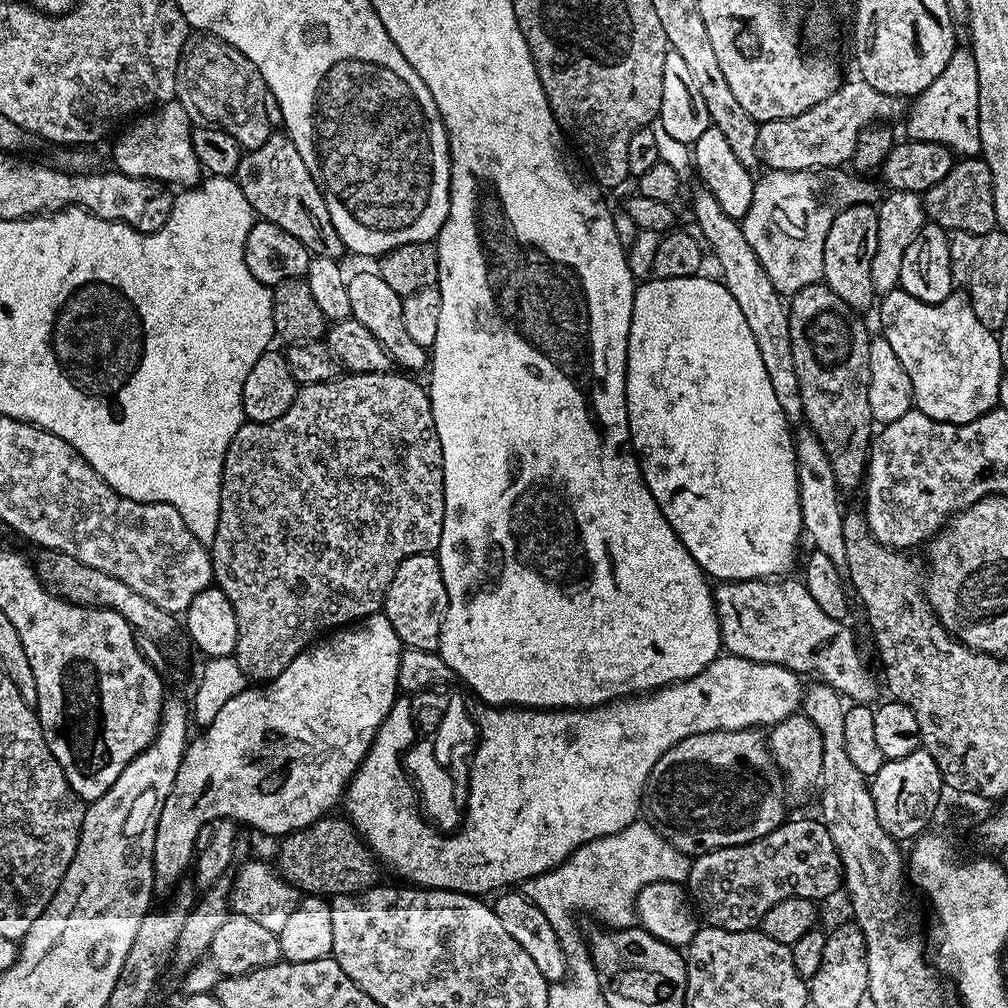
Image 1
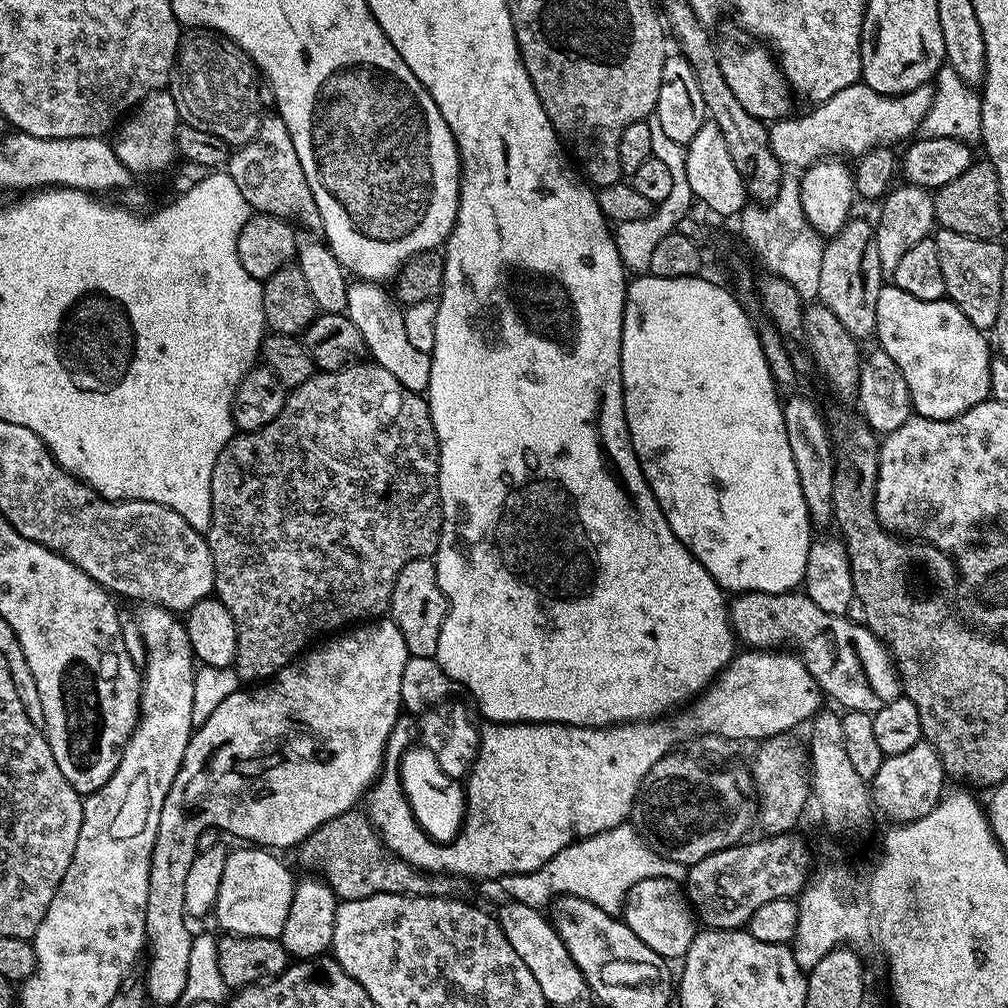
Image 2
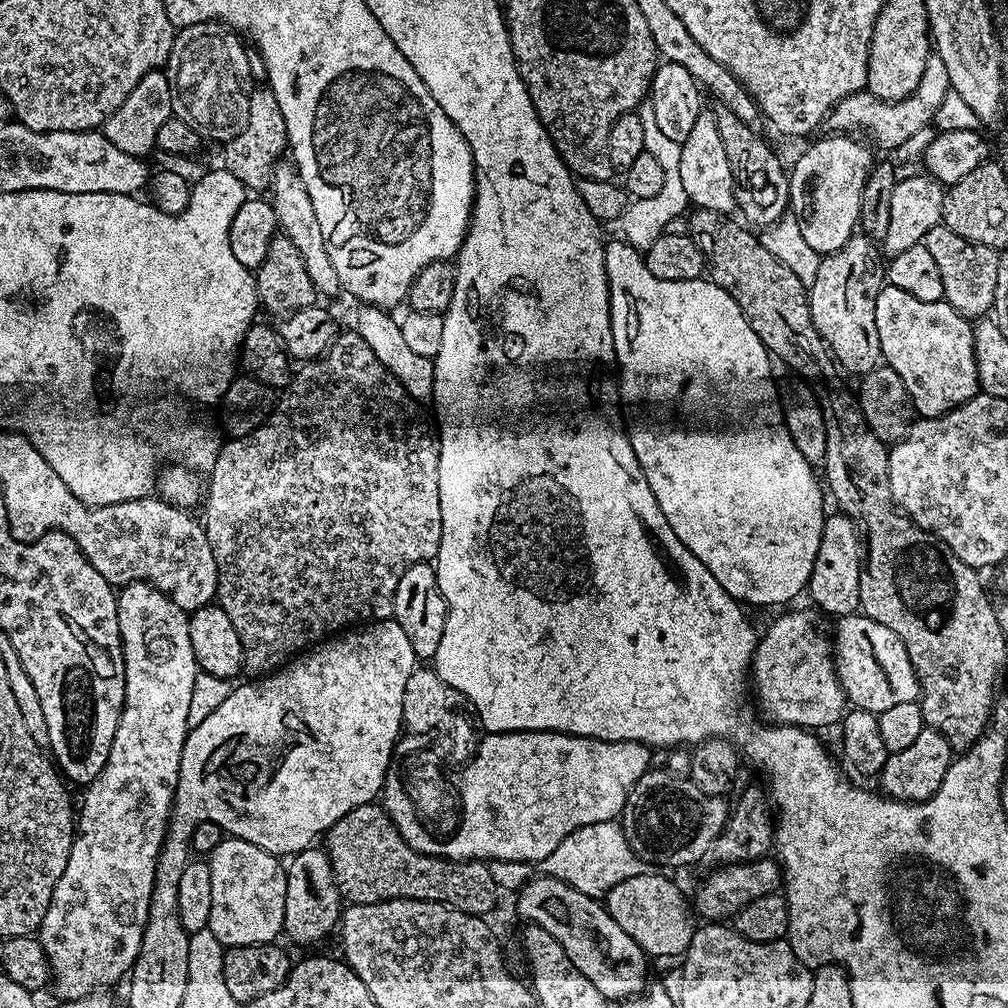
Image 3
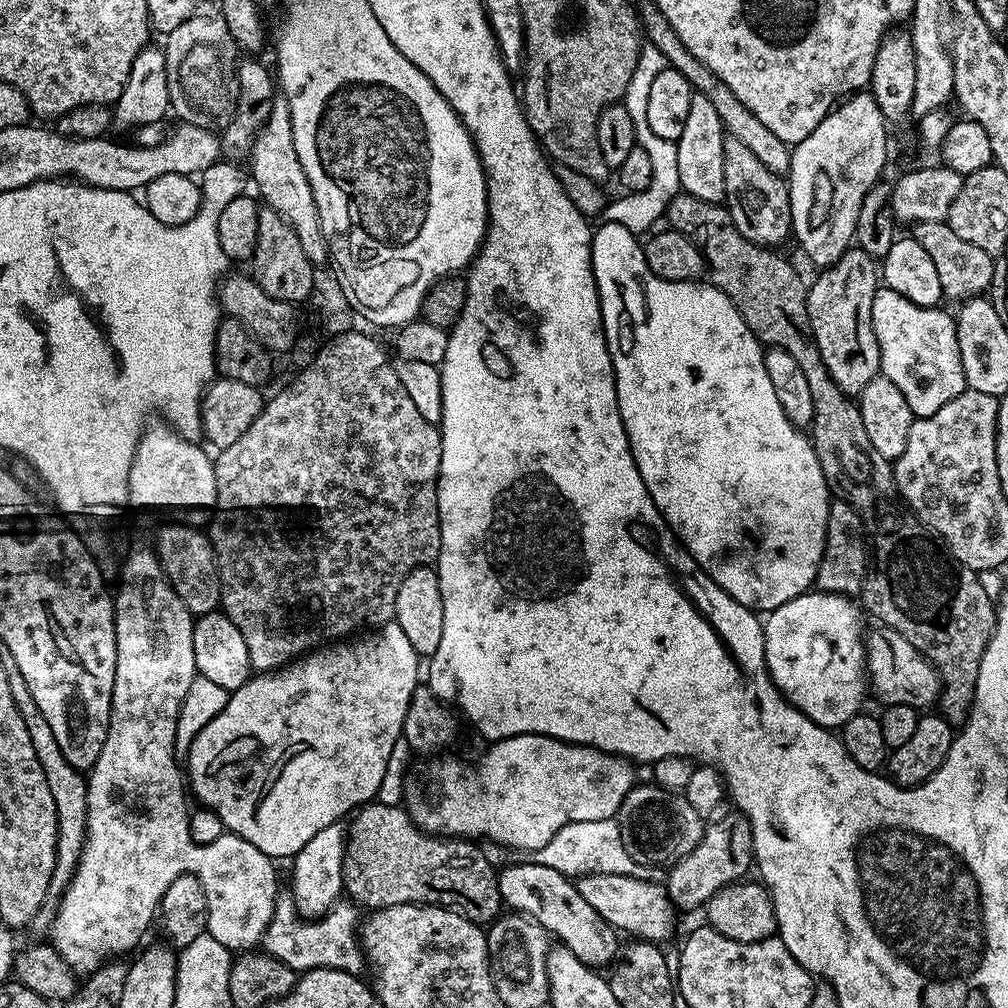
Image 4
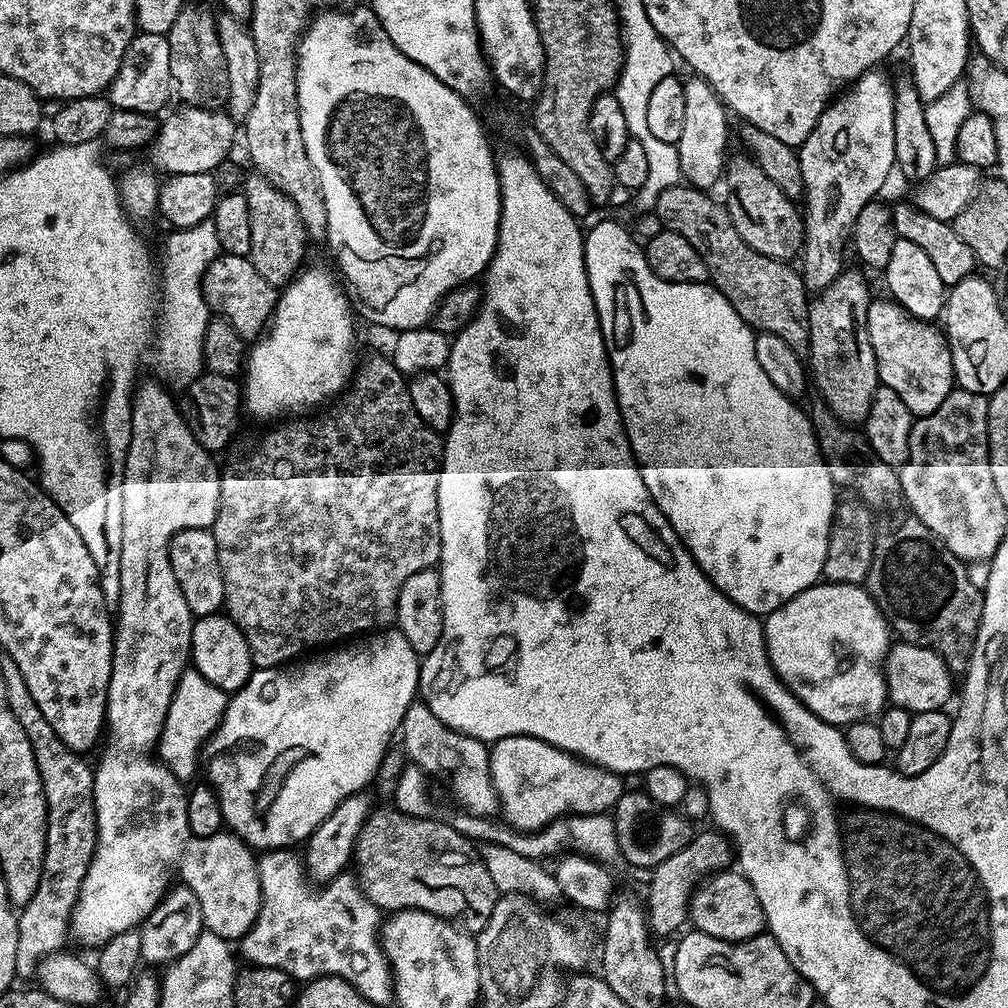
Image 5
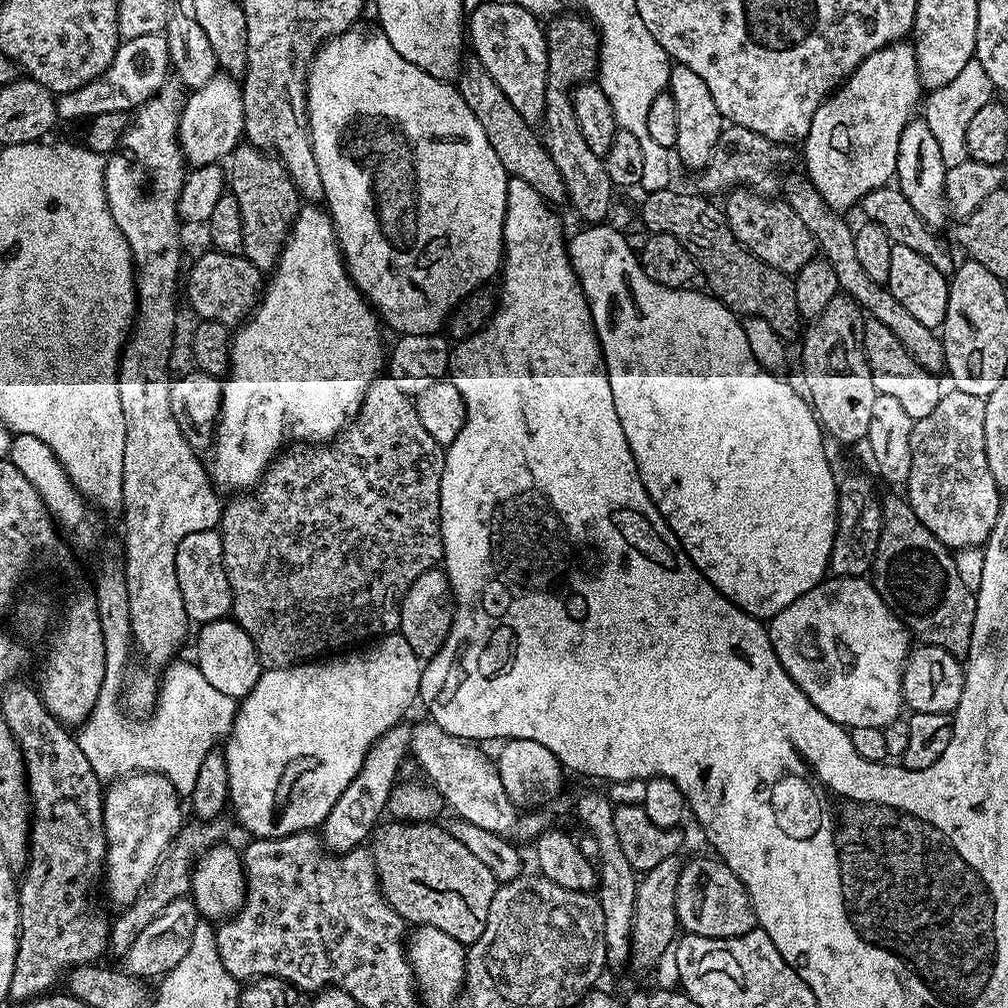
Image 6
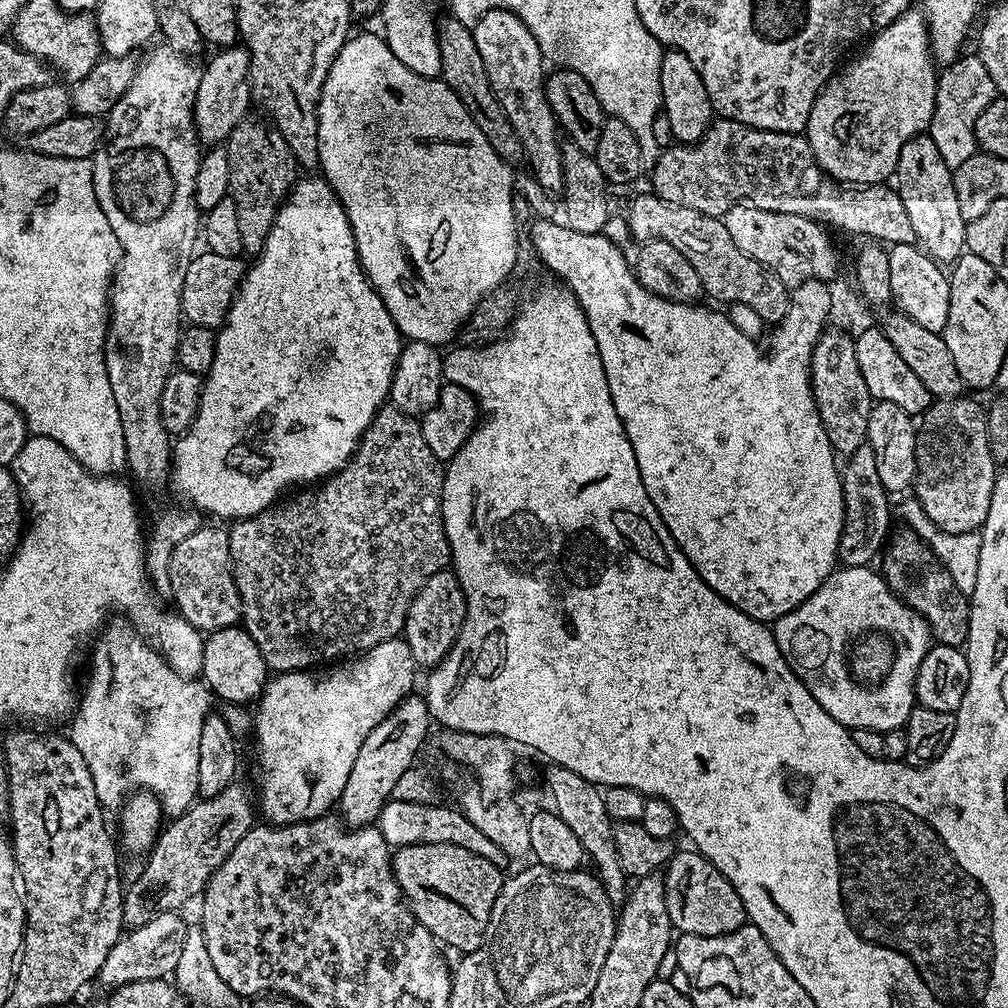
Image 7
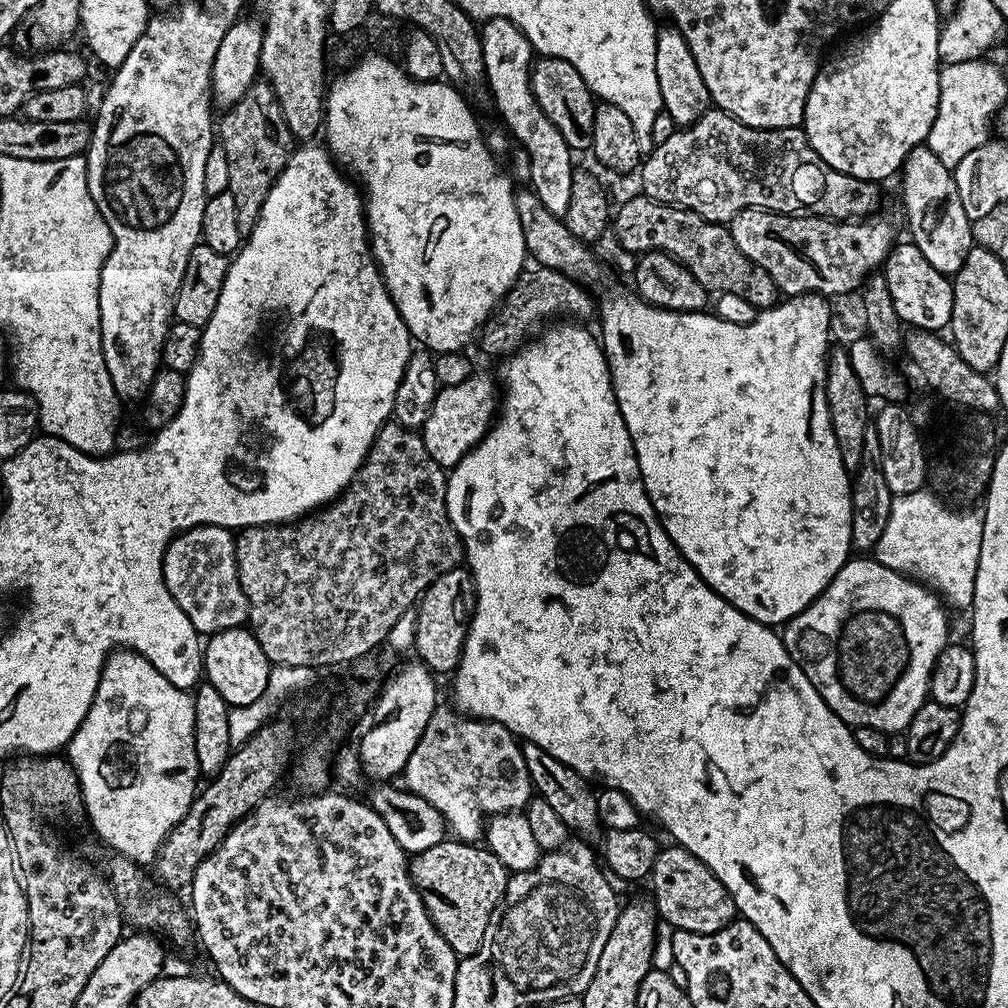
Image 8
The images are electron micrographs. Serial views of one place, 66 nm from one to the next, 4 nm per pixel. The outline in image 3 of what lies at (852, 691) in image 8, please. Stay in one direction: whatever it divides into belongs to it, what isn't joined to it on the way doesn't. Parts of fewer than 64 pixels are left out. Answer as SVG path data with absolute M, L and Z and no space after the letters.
M788 612L780 616L765 632L756 645L756 653L752 655L750 669L750 684L754 689L754 696L760 699L759 711L769 716L773 725L795 724L797 728L805 730L820 730L839 725L846 711L846 697L840 677L836 675L834 663L834 648L822 633L816 629L816 624L804 612Z

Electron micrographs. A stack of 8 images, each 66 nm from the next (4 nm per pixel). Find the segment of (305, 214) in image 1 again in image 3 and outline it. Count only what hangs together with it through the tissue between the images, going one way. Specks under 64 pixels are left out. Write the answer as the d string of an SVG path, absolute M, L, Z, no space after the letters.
M260 86L250 95L250 115L242 134L238 134L233 140L223 145L223 167L227 168L234 178L244 183L245 189L269 187L272 173L288 148L288 135L286 134L286 122L282 118L282 110L278 110L278 98L274 98L272 89Z

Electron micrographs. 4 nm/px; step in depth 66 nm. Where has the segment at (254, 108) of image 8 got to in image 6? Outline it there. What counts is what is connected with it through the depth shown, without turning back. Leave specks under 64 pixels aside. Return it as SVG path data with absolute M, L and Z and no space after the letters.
M241 142L231 154L226 164L226 184L230 194L238 198L238 206L242 210L242 234L244 235L243 255L252 263L253 269L271 273L280 260L280 249L286 233L294 217L302 207L302 197L297 192L286 166L279 156L263 148L255 148L253 144Z

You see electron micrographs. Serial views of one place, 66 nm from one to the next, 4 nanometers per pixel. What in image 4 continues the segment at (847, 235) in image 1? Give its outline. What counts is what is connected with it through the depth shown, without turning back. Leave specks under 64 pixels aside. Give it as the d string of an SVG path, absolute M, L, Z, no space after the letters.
M855 246L827 265L808 288L808 313L812 337L826 362L828 373L843 392L858 394L880 372L880 351L872 325L878 264L873 256Z

